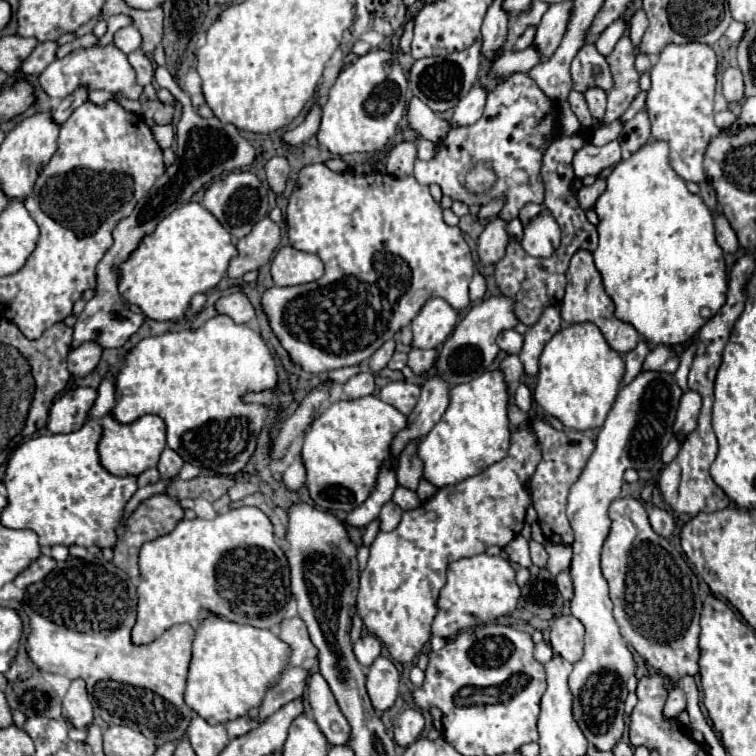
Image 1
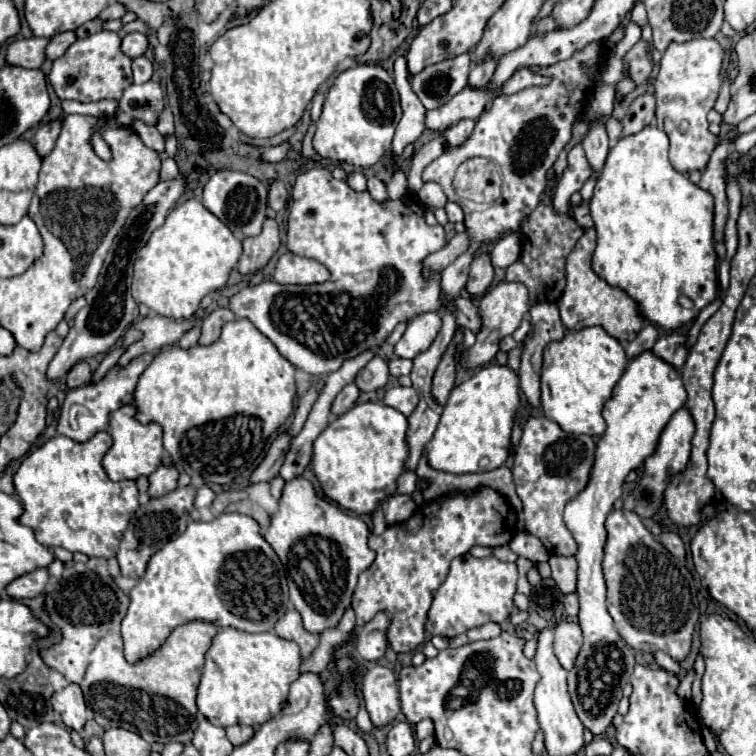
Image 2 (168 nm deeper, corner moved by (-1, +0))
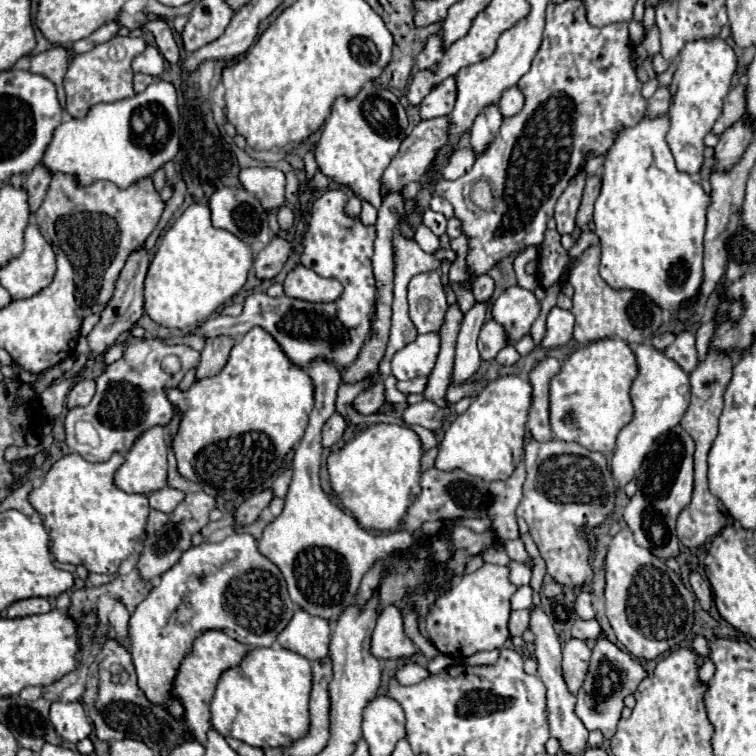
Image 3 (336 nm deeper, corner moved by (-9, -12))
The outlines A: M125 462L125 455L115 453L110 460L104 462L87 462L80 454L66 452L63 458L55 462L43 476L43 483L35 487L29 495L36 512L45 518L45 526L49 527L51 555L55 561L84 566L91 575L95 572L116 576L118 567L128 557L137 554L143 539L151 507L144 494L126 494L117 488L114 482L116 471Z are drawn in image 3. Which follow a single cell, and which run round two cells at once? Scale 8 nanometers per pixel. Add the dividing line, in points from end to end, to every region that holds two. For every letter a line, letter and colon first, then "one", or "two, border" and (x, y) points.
A: one

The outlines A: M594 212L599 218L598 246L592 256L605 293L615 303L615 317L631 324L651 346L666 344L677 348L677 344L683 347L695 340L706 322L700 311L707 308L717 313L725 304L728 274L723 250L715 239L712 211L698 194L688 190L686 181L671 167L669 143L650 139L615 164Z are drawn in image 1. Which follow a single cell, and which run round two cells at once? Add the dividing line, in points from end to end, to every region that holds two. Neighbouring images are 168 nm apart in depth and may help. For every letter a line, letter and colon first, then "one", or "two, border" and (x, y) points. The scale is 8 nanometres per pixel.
A: one

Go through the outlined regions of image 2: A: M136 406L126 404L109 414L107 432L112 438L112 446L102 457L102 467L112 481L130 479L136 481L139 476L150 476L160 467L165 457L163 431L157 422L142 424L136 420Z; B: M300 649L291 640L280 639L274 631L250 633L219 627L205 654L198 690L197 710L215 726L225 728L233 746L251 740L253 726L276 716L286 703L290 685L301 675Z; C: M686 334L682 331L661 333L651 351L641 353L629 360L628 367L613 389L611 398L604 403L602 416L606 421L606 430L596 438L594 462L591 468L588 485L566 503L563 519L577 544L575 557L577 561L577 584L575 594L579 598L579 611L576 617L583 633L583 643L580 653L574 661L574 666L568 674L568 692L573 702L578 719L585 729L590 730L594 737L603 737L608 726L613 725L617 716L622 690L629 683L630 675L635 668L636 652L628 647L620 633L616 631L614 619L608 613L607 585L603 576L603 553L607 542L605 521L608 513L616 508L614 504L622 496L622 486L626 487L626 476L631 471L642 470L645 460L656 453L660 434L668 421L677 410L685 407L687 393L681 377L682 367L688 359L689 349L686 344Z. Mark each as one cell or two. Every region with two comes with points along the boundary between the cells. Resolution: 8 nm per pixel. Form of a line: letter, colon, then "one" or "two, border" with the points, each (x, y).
A: one
B: two, border (252, 727), (245, 724), (230, 724), (225, 728)
C: two, border (650, 351), (665, 361), (679, 370)

